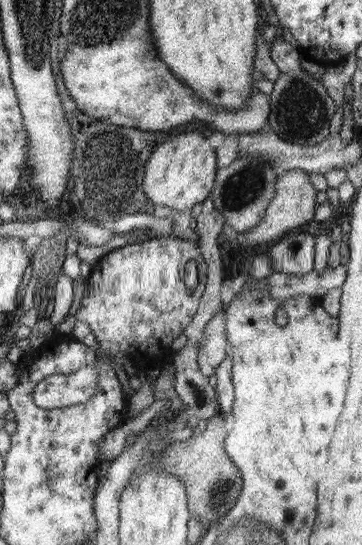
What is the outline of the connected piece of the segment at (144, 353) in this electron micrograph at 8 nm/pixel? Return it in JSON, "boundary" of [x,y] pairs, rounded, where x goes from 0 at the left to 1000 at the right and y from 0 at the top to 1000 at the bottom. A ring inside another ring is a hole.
{"boundary":[[[475,431],[445,437],[425,433],[401,444],[354,446],[301,462],[260,484],[246,508],[238,510],[235,547],[210,571],[207,585],[243,594],[271,635],[323,668],[337,670],[351,657],[359,657],[384,677],[392,672],[445,677],[467,664],[464,653],[478,651],[470,628],[481,628],[486,617],[497,617],[497,609],[530,591],[547,569],[552,545],[564,536],[564,492],[569,492],[558,470],[561,462],[547,444]],[[525,477],[539,477],[544,488],[552,488],[544,492],[552,517],[539,530],[519,528],[508,514],[508,495]]]}

